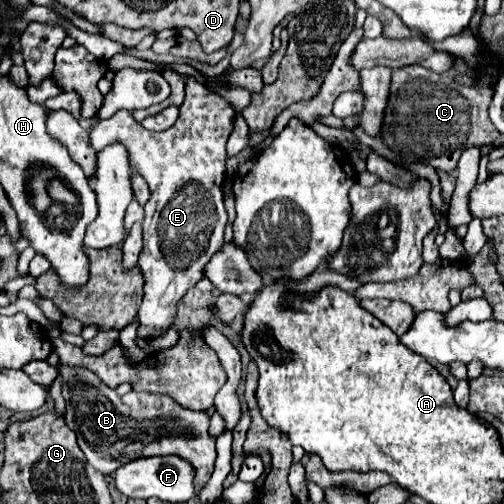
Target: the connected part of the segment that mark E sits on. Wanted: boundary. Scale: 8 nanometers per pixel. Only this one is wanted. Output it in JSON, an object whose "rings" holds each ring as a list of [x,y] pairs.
{"rings":[[[185,78],[185,102],[181,104],[177,122],[163,132],[151,132],[145,130],[129,110],[119,110],[111,118],[101,120],[97,128],[91,132],[91,144],[95,150],[105,148],[107,144],[121,142],[129,150],[129,164],[133,170],[137,170],[149,184],[151,198],[145,204],[145,220],[143,220],[143,252],[139,256],[137,268],[143,274],[145,280],[145,294],[143,302],[137,312],[137,338],[141,340],[153,340],[159,338],[175,320],[177,304],[187,294],[189,288],[193,288],[203,278],[203,266],[211,260],[211,256],[219,250],[223,244],[223,230],[227,224],[227,212],[223,204],[223,172],[225,172],[225,144],[229,134],[233,132],[233,118],[235,112],[231,104],[219,96],[217,92],[205,88],[195,78]]]}

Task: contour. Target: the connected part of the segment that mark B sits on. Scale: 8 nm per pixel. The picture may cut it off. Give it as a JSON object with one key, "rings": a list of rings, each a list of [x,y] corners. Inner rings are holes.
{"rings":[[[59,366],[63,378],[63,398],[67,402],[65,422],[77,434],[79,448],[85,452],[87,462],[103,474],[113,474],[121,464],[141,456],[175,454],[187,460],[195,470],[197,494],[214,471],[215,438],[209,436],[207,412],[191,412],[173,404],[167,396],[145,392],[129,392],[119,396],[113,388],[103,384],[89,368]],[[175,422],[175,430],[165,430],[165,424]]]}

